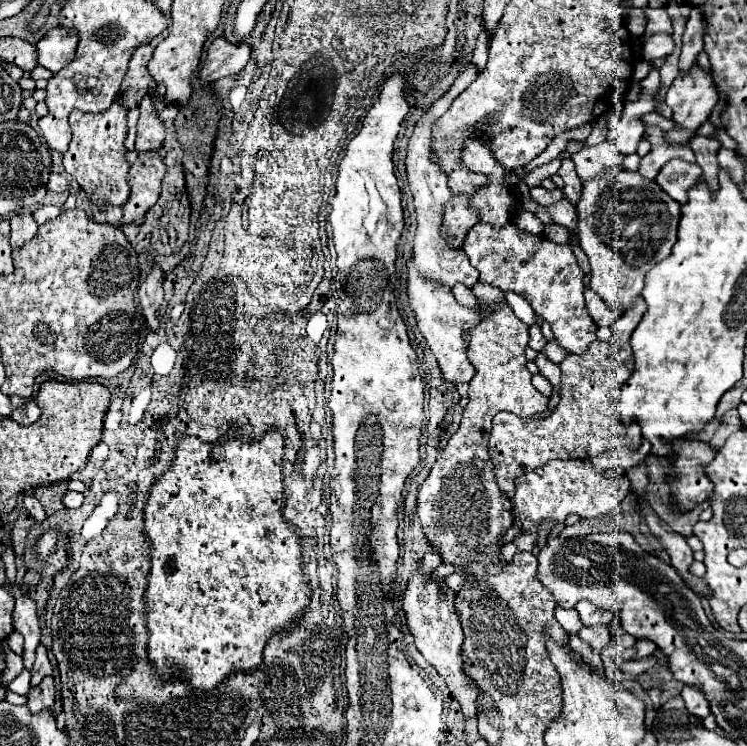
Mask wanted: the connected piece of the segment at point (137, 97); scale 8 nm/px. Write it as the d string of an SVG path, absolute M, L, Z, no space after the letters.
M141 45L135 49L135 53L129 61L127 75L125 75L125 79L121 83L121 91L117 95L117 99L121 103L125 103L127 107L133 107L135 103L139 103L145 95L149 95L149 87L157 85L155 79L147 71L147 63L149 63L151 55L153 55L153 47Z

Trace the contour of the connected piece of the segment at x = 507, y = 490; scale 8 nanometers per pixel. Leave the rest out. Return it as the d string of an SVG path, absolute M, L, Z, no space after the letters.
M593 341L583 355L567 355L561 363L561 401L547 419L521 419L513 413L497 413L489 437L489 455L499 489L513 499L515 477L529 473L553 459L589 459L609 449L637 449L641 427L623 425L617 401L625 381L611 375L609 343Z

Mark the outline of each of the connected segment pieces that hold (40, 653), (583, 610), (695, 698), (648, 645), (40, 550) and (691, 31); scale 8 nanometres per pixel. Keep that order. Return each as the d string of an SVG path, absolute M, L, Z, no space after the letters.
M39 645L37 647L37 657L35 657L35 663L33 663L33 669L31 669L31 687L37 687L43 681L43 677L51 675L51 671L53 671L53 667L49 663L47 651L45 651L43 645Z
M579 601L575 609L583 625L607 625L613 619L613 613L605 613L605 609L597 609L597 605L593 605L591 601Z
M683 687L681 697L685 701L685 707L689 709L689 713L693 717L697 717L699 721L703 721L709 715L709 701L705 699L705 695L699 689L693 687Z
M637 641L635 653L633 653L633 657L629 657L629 659L643 659L643 657L649 657L649 655L655 653L655 649L657 649L657 647L655 647L651 641Z
M51 529L49 533L45 533L39 541L37 541L37 555L39 557L49 557L53 547L55 547L55 541L57 541L57 529Z
M691 9L691 17L683 33L683 47L681 47L681 57L679 57L681 73L697 65L697 57L703 51L703 33L705 33L703 27L705 27L705 21L701 19L701 13L697 13L697 9Z

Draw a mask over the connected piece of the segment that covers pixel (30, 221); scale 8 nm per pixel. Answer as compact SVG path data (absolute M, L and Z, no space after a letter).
M15 215L10 219L10 245L21 247L25 241L29 241L37 233L37 223L33 215Z

